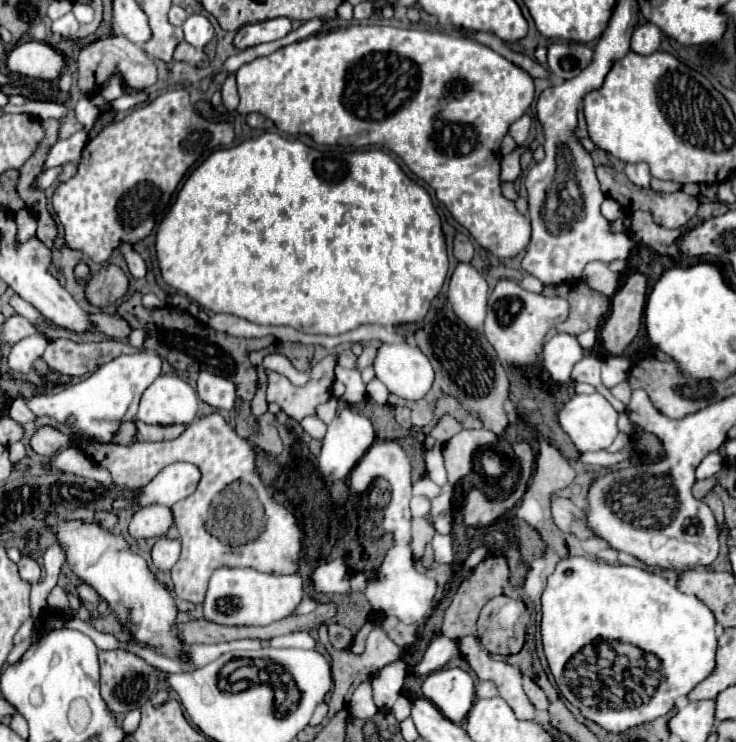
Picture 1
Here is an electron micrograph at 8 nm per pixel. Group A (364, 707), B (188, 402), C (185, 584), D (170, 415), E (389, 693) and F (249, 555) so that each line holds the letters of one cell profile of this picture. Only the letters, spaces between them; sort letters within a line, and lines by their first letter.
A
B D
C F
E

